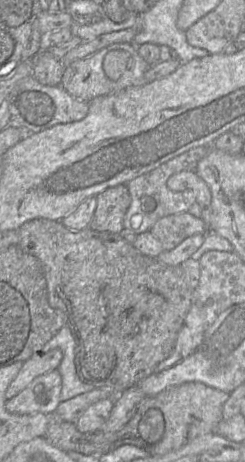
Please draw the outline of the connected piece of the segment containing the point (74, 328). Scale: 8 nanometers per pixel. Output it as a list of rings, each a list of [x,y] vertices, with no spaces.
[[[33,219],[25,222],[19,229],[18,246],[26,253],[36,257],[42,264],[44,276],[47,283],[47,297],[51,307],[65,313],[67,326],[75,337],[76,347],[76,371],[81,381],[93,385],[95,388],[107,388],[115,395],[122,391],[138,385],[147,378],[155,368],[170,356],[174,349],[176,338],[182,327],[184,319],[190,309],[192,291],[185,282],[184,270],[180,265],[170,266],[157,258],[141,254],[129,240],[124,239],[120,234],[95,231],[91,228],[83,230],[72,230],[65,227],[60,221],[49,219]]]

